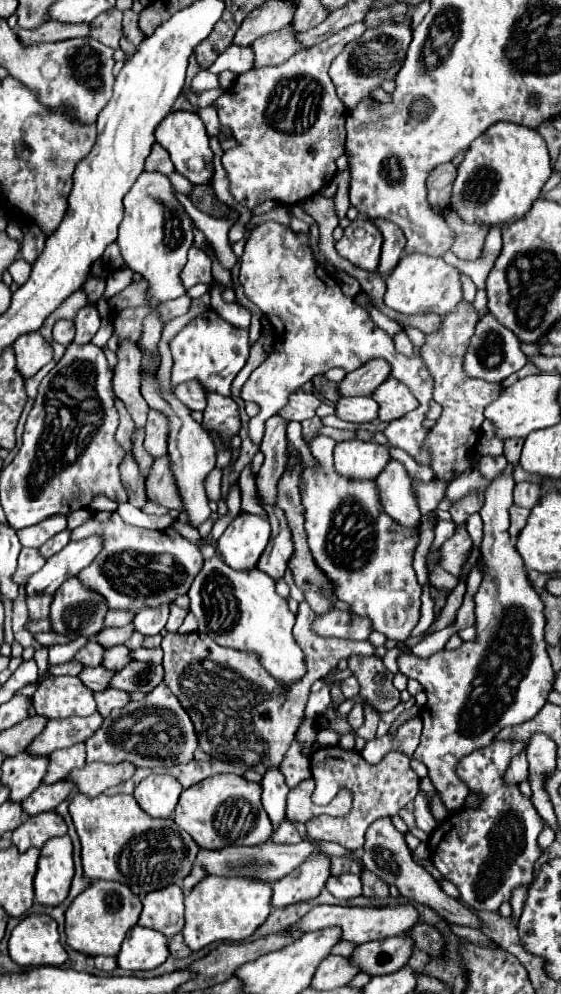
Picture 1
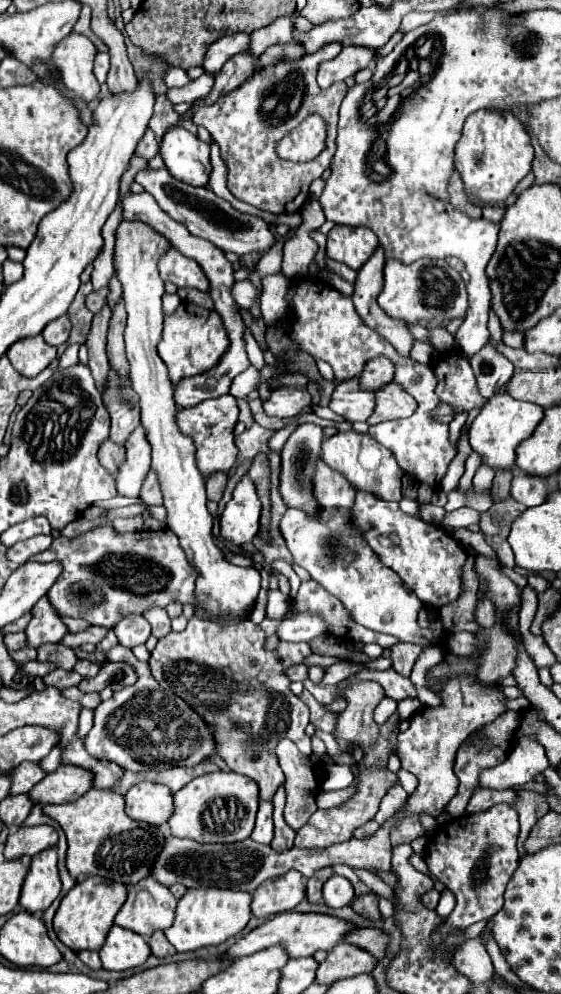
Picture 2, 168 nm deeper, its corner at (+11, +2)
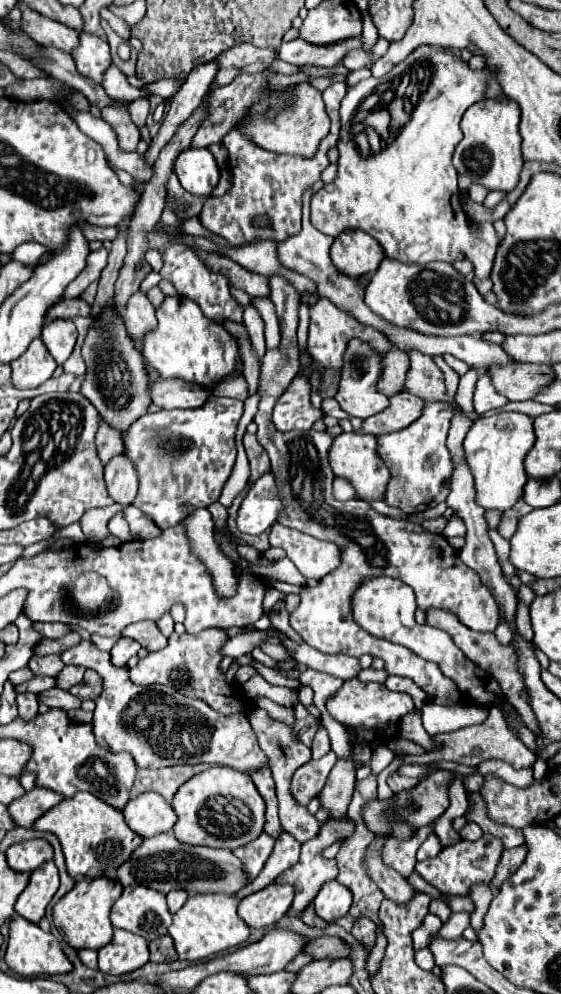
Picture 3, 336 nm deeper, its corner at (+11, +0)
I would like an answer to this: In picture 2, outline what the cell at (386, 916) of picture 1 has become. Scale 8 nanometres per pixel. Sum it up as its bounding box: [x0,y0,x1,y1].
[222,911,354,961]

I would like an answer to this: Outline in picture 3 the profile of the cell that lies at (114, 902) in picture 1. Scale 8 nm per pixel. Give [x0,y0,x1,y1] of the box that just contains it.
[52,877,122,951]

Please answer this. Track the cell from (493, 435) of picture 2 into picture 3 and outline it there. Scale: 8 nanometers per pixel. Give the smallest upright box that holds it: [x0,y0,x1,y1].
[464,411,536,511]

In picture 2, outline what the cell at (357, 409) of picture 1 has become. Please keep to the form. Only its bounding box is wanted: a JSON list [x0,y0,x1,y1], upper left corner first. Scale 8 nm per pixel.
[330,377,376,421]

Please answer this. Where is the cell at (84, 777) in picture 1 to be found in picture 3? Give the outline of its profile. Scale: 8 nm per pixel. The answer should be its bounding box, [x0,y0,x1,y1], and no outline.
[8,787,64,827]

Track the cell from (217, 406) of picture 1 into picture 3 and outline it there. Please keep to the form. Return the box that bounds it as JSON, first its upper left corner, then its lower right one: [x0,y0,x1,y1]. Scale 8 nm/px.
[124,395,242,529]

